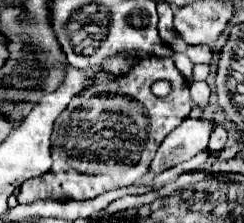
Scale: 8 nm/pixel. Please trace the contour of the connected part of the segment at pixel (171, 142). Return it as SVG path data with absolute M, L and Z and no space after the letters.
M185 118L185 120L183 120L183 122L181 122L181 124L171 132L171 134L165 136L165 140L161 142L157 154L163 154L165 160L167 160L167 156L171 154L173 158L171 158L169 166L179 164L179 162L183 162L183 160L189 160L189 158L193 158L197 152L201 152L201 150L207 148L207 142L209 142L209 134L211 134L211 130L213 130L213 126L211 126L207 120L193 120L193 118Z

